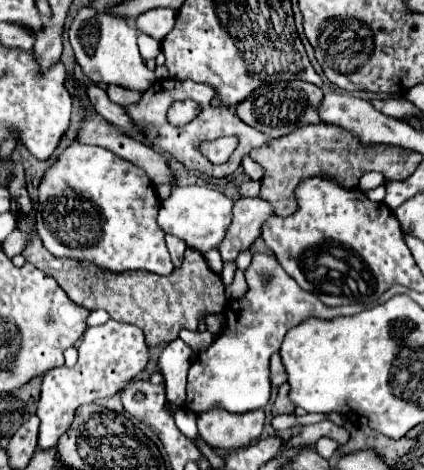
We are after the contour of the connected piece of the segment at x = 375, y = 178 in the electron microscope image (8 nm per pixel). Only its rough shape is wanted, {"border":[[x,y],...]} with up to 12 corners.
{"border":[[368,171],[360,177],[360,189],[384,185],[384,175]]}

